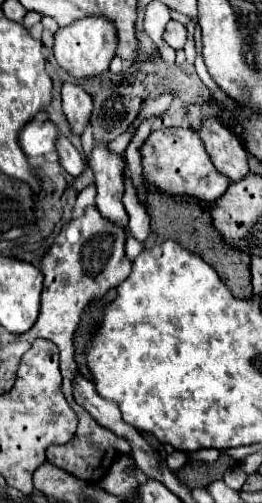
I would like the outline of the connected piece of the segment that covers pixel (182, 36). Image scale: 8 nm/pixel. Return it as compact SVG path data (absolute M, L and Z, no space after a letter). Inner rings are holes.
M170 20L168 26L166 26L166 32L164 32L164 40L174 48L184 48L184 42L186 42L186 28L176 22L176 20Z

